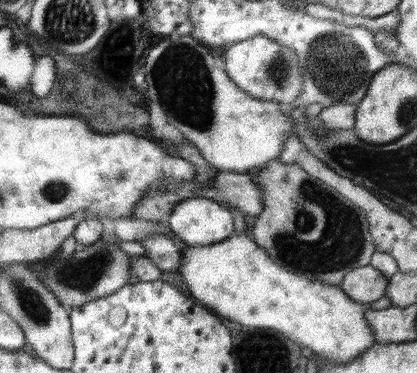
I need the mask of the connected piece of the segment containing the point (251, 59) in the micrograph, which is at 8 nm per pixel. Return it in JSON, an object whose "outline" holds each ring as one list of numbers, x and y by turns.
{"outline":[[254,36,242,42,234,43,223,55,225,73,230,80,257,100,272,100,291,107,297,101,298,93,302,89,298,56,294,50,276,44,266,36]]}

